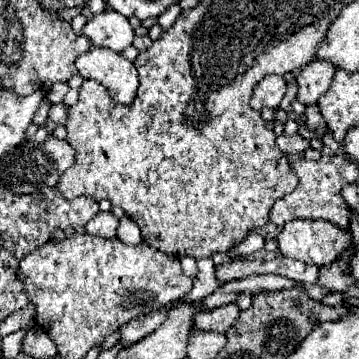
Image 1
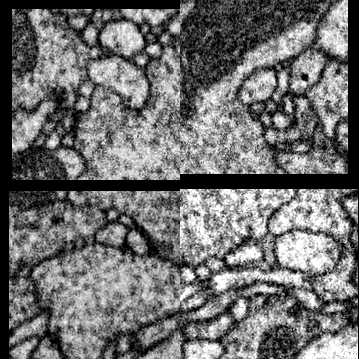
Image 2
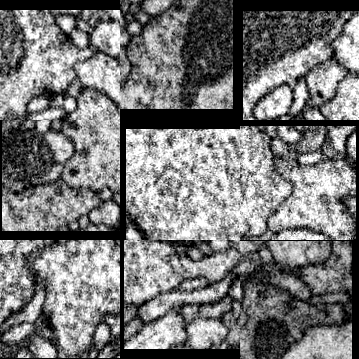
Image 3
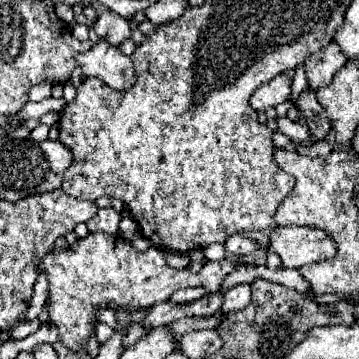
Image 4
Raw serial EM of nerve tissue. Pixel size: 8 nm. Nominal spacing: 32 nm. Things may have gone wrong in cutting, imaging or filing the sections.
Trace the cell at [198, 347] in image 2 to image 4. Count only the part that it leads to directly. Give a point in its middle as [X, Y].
[198, 345]

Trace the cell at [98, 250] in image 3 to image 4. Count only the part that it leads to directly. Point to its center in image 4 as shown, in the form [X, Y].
[103, 272]

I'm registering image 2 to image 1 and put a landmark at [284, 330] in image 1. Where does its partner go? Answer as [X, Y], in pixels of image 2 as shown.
[283, 339]

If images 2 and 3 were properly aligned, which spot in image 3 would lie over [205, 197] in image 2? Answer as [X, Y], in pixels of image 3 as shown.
[212, 197]

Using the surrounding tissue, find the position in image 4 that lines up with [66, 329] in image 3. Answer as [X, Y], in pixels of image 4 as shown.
[66, 331]

